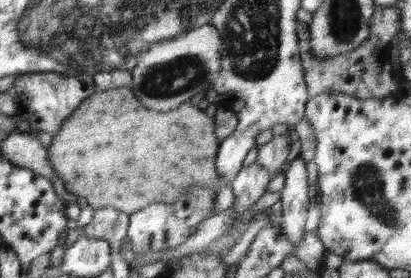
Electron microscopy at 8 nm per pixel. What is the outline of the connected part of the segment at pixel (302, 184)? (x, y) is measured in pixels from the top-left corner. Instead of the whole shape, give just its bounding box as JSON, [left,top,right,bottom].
[280,156,308,245]

